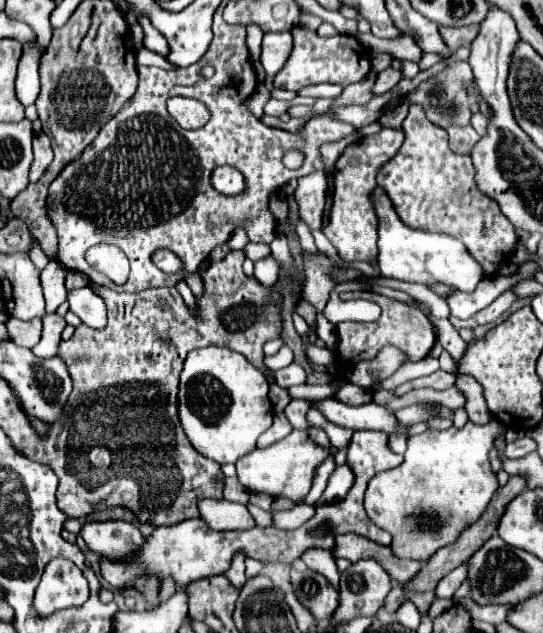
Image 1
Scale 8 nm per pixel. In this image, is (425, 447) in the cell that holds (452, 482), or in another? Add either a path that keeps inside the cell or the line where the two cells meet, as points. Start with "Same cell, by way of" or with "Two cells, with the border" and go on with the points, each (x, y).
Same cell, by way of (442, 462)

